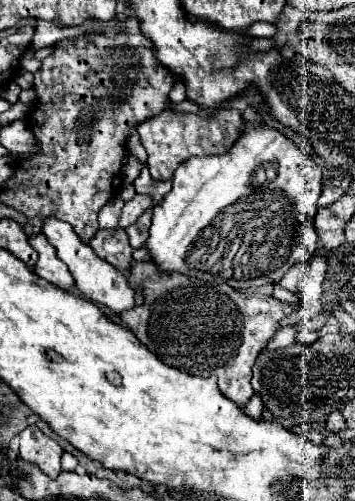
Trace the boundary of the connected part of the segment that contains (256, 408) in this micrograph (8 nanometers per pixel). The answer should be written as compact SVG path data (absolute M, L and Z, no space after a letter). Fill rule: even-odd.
M254 394L254 396L250 398L250 402L246 404L244 414L246 414L246 416L250 416L250 418L254 418L254 420L262 420L262 410L264 410L262 400L260 400L260 398Z

